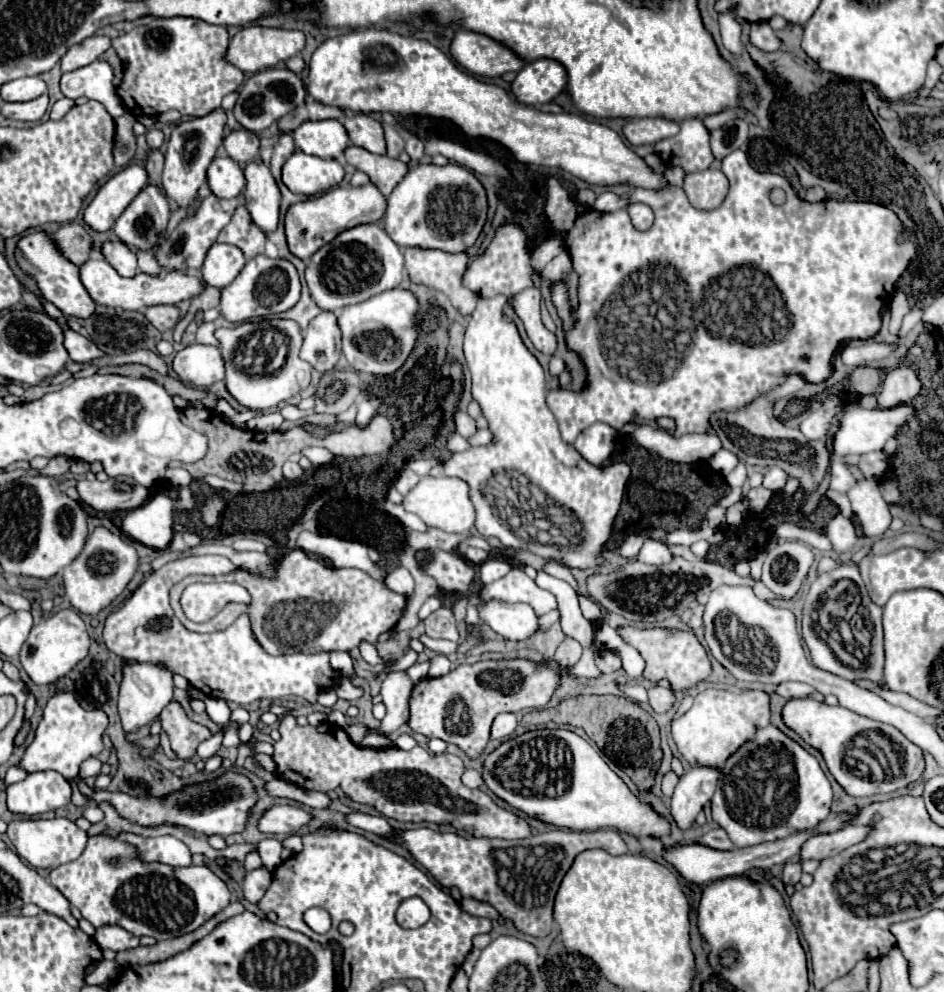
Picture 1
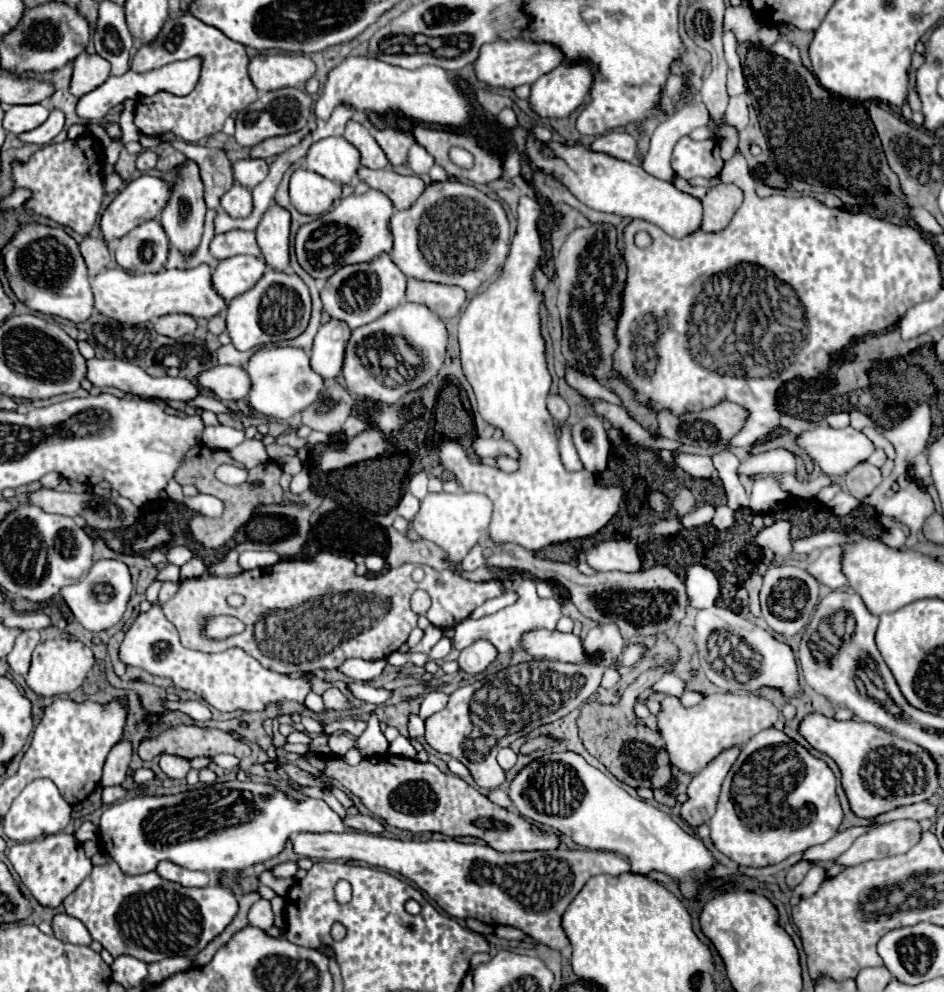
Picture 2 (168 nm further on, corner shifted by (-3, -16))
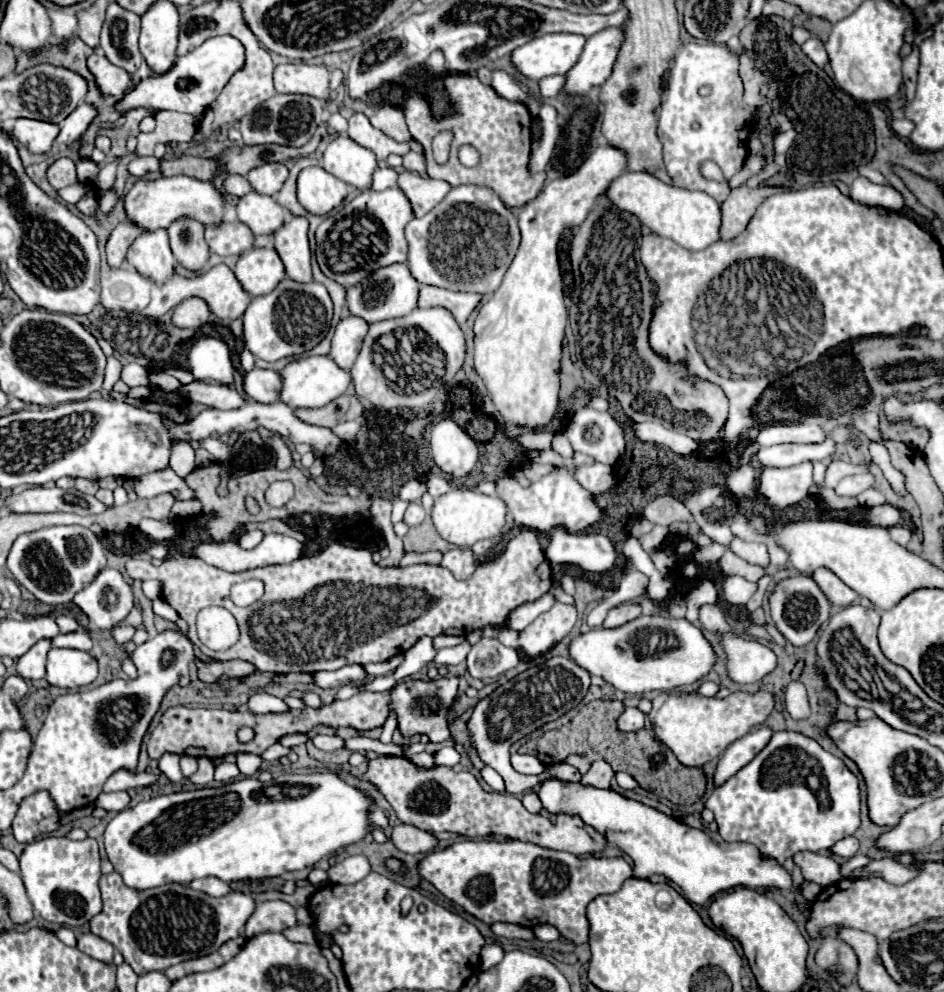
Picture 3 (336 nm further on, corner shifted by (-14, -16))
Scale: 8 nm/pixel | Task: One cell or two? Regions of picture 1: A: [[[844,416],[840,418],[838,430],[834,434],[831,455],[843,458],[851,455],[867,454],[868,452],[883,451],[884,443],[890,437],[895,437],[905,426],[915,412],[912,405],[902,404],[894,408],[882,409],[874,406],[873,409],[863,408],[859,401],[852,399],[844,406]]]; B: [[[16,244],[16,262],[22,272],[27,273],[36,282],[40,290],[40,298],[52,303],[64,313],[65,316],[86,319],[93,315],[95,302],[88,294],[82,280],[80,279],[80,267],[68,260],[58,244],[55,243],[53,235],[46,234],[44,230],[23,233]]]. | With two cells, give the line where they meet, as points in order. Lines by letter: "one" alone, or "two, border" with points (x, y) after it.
A: one
B: one

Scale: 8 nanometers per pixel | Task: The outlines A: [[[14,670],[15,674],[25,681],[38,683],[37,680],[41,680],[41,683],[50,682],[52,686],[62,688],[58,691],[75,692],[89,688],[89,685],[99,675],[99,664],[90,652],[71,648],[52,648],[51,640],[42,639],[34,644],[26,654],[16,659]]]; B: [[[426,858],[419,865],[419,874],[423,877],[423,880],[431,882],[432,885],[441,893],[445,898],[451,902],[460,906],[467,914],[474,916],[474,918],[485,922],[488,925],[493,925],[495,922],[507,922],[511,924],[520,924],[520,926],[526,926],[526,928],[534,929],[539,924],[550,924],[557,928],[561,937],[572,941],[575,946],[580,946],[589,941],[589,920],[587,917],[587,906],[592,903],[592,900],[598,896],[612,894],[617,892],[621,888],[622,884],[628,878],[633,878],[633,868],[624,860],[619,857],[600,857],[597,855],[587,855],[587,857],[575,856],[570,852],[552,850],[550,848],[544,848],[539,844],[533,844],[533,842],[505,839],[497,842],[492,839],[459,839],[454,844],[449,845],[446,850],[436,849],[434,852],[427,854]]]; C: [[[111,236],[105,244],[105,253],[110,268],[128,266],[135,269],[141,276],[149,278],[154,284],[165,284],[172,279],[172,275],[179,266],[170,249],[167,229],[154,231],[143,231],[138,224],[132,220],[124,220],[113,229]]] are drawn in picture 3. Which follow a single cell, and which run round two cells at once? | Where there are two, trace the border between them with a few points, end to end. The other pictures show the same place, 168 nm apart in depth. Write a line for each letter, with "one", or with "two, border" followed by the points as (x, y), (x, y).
A: two, border (51, 647), (46, 654), (44, 681)
B: one
C: two, border (143, 231), (128, 248), (125, 257), (126, 263)

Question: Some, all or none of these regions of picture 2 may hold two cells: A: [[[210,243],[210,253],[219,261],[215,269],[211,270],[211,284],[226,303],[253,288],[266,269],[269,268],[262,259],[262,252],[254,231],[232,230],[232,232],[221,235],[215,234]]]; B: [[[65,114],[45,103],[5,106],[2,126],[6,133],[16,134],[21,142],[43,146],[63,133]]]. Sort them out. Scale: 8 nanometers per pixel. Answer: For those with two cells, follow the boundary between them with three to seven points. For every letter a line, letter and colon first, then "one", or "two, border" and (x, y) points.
A: two, border (261, 259), (254, 255), (237, 254), (219, 261)
B: two, border (51, 108), (41, 123), (16, 135)

